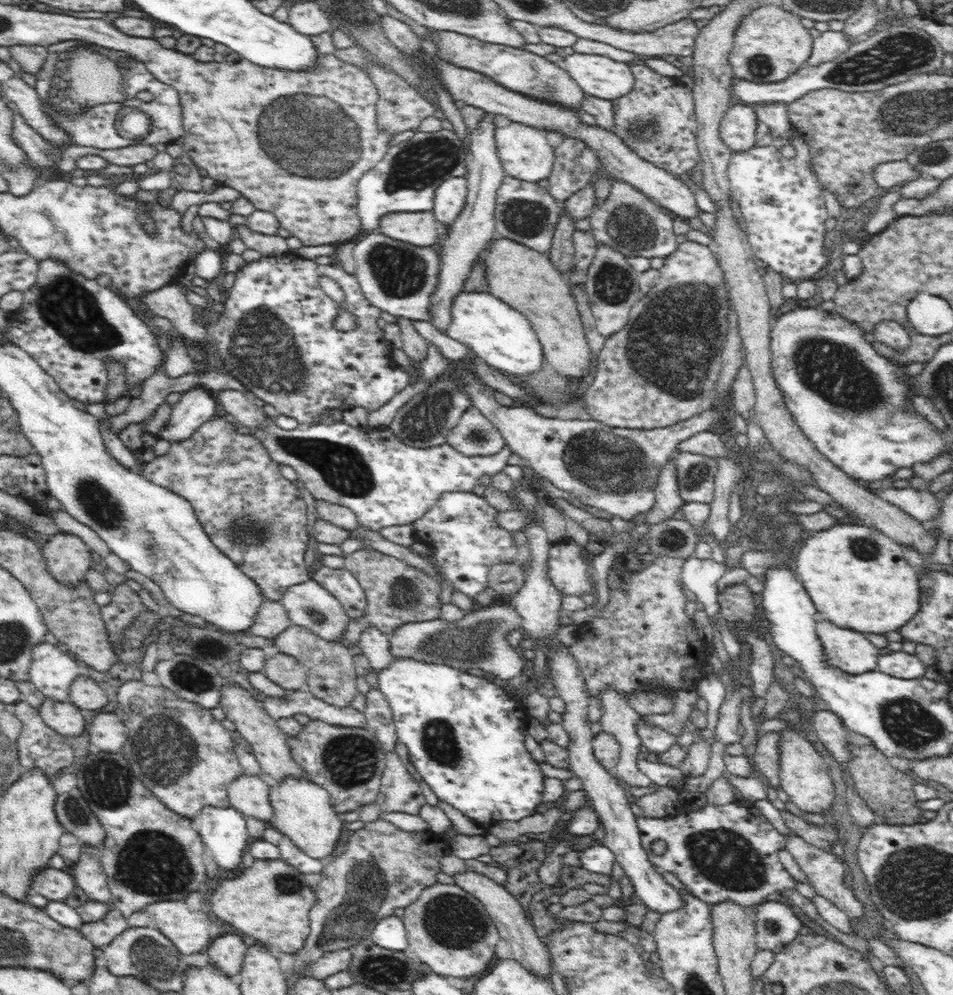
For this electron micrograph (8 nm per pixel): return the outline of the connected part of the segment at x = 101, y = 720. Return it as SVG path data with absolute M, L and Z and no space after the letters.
M100 712L88 726L90 741L104 752L121 752L130 735L129 729L118 719L115 712Z

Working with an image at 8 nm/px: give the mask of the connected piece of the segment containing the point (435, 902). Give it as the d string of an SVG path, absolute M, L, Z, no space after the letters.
M436 883L427 886L420 896L404 907L404 915L401 918L407 930L409 952L427 968L439 976L448 978L471 978L488 970L492 964L497 962L494 948L501 939L500 933L492 919L485 911L484 905L469 892L466 892L461 886L455 884Z

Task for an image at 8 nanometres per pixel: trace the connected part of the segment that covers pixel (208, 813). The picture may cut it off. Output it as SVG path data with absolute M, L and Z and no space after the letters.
M202 806L202 810L190 819L194 830L201 836L203 843L214 854L214 862L226 870L234 870L242 860L242 854L246 852L249 830L245 815L238 812L233 806Z

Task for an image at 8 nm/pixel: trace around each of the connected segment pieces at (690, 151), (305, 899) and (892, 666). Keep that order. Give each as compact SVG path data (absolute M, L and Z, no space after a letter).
M644 63L630 64L635 76L632 90L612 101L612 132L636 155L675 178L695 171L700 164L697 146L697 119L693 89L688 80L676 79L650 69Z
M256 859L250 868L242 870L240 876L222 880L214 896L210 898L214 914L232 924L240 934L250 936L266 946L276 946L282 952L297 952L303 948L311 931L310 912L315 905L315 891L308 886L302 886L298 892L280 892L278 878L282 874L296 874L300 872L280 859Z
M892 652L879 656L876 670L896 678L920 678L926 674L928 665L924 665L916 654Z

